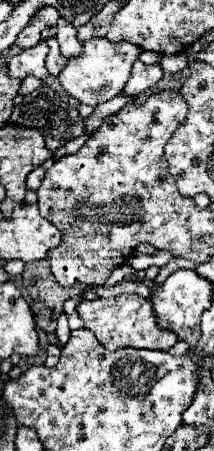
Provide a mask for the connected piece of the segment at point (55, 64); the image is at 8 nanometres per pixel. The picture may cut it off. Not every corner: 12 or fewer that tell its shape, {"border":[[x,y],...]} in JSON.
{"border":[[44,39],[50,47],[46,57],[48,73],[56,75],[66,65],[56,39]]}

